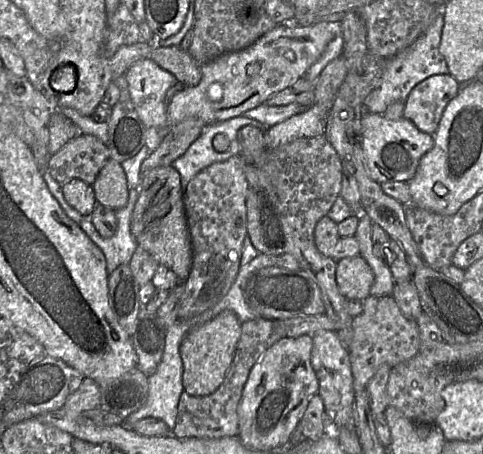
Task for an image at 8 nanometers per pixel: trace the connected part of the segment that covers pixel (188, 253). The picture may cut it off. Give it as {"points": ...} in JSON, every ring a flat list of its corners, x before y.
{"points":[[172,165,154,168,142,176,130,228,138,246,149,252,159,264,172,270,180,282,188,278,192,268,192,244,180,174]]}

